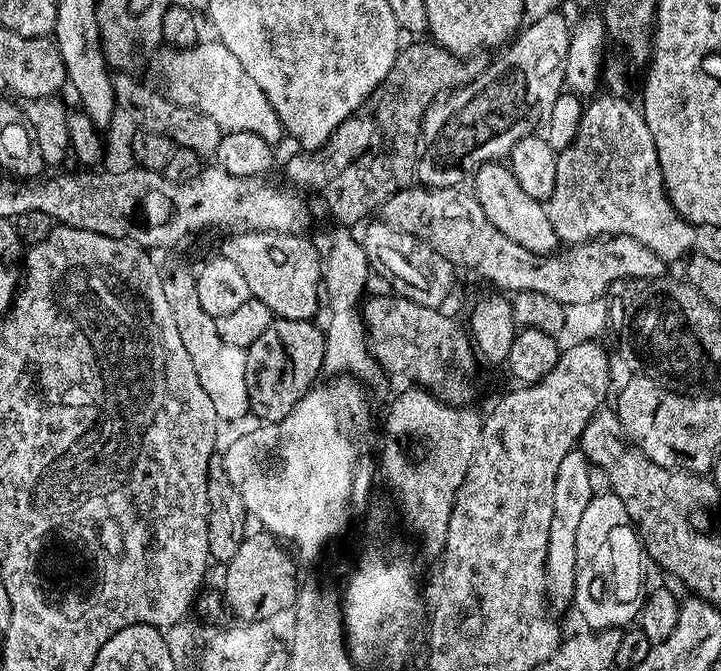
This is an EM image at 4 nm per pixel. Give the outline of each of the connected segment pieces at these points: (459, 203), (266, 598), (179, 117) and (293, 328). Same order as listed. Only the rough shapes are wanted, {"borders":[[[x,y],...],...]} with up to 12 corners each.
{"borders":[[[409,186],[395,229],[508,294],[594,302],[666,261],[629,236],[540,256],[463,187]],[[270,532],[226,563],[222,600],[253,624],[293,607],[293,553]],[[120,70],[119,111],[173,145],[215,157],[222,130]],[[273,318],[245,351],[251,415],[276,424],[324,372],[326,332]]]}

